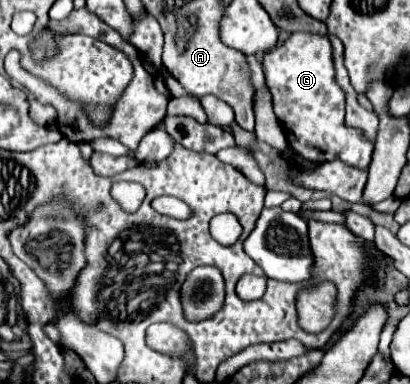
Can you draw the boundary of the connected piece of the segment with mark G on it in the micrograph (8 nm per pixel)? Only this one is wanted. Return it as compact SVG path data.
M294 33L280 47L266 53L262 59L262 65L264 65L266 83L272 93L274 112L280 119L282 128L285 129L288 143L294 153L298 153L304 159L310 159L314 163L342 159L354 167L368 167L370 165L374 143L364 137L362 129L354 129L344 123L346 95L334 77L334 73L336 73L334 71L334 57L332 57L332 45L330 45L328 37L314 35L314 33Z

